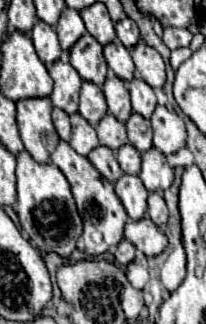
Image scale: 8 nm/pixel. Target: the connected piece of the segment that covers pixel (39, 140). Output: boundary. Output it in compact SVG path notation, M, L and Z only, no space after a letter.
M24 99L16 103L18 127L26 151L38 163L48 163L50 155L58 147L58 133L52 125L50 99Z

